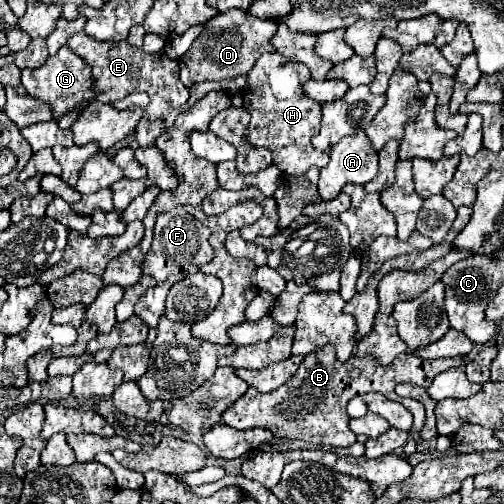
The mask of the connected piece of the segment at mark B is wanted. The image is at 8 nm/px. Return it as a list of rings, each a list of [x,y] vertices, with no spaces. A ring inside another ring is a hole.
[[[321,347],[321,351],[313,351],[313,355],[307,355],[297,373],[283,383],[277,391],[261,393],[253,387],[245,391],[243,397],[239,397],[223,415],[221,421],[233,429],[253,429],[263,427],[269,429],[275,437],[289,437],[289,439],[301,439],[313,445],[331,445],[331,447],[349,447],[355,443],[355,435],[349,429],[349,415],[347,415],[347,403],[355,395],[365,395],[369,391],[383,393],[391,401],[399,401],[405,405],[413,415],[413,427],[411,433],[421,431],[425,421],[425,411],[419,401],[401,399],[395,395],[397,383],[411,383],[419,387],[429,387],[441,371],[461,367],[467,359],[439,359],[439,361],[425,361],[411,353],[401,353],[393,363],[387,367],[377,363],[377,359],[369,357],[357,357],[351,355],[345,363],[341,363],[333,355],[333,347]]]

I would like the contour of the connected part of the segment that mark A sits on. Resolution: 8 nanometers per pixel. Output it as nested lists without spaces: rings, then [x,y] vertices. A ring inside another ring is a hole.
[[[355,131],[335,143],[329,157],[331,161],[321,169],[319,179],[319,195],[325,201],[337,197],[345,183],[365,185],[377,175],[377,151],[373,151],[365,131]]]

